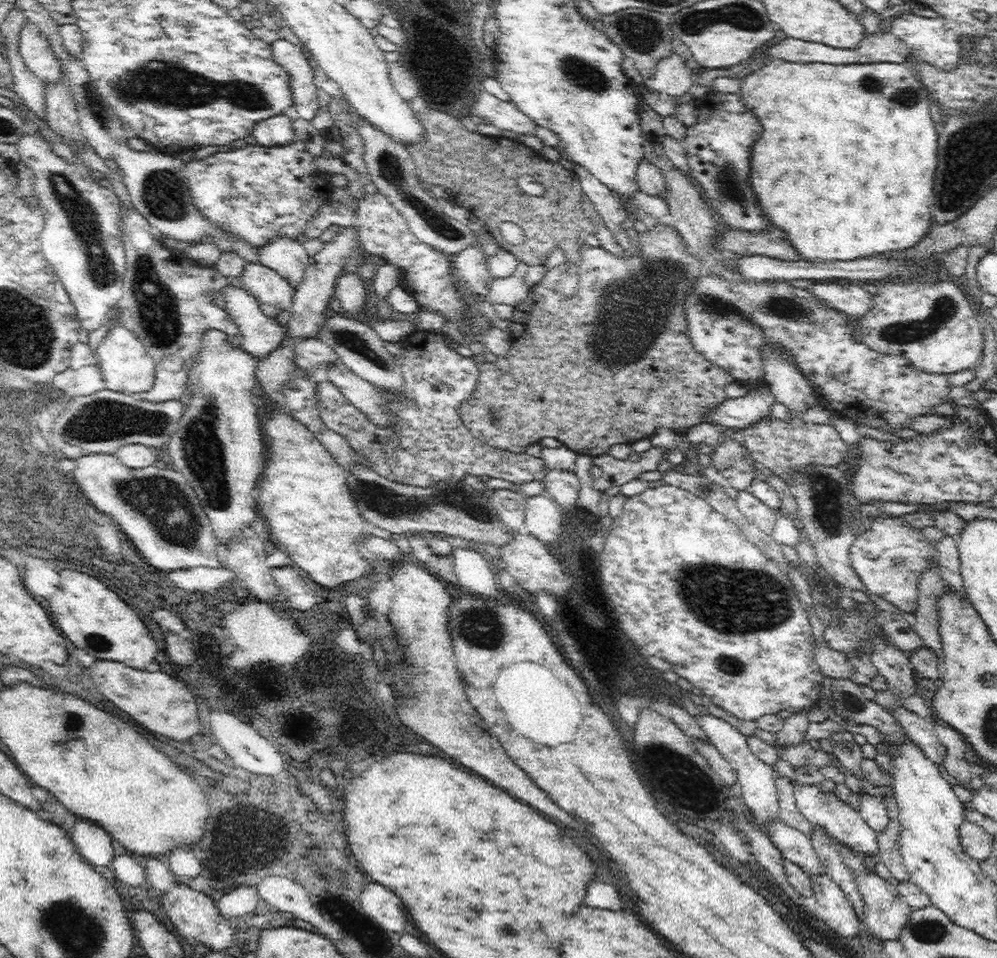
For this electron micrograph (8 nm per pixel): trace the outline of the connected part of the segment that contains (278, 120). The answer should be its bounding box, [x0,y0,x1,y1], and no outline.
[252,113,296,147]

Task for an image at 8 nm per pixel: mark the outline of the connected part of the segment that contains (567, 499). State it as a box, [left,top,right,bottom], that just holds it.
[544,468,580,508]

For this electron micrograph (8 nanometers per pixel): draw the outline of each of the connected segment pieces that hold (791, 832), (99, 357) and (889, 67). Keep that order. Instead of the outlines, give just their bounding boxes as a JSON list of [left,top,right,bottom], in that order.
[[767,819,824,876],[94,324,155,396],[740,59,938,261]]

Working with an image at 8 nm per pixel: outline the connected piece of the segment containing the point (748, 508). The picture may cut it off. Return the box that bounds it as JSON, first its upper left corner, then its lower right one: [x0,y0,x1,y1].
[736,491,776,535]

